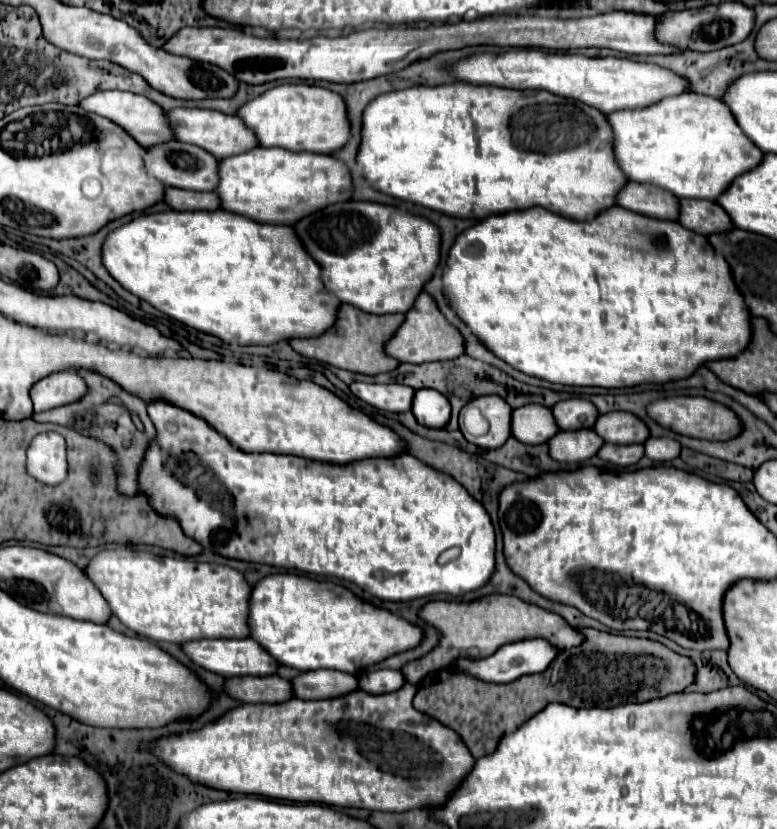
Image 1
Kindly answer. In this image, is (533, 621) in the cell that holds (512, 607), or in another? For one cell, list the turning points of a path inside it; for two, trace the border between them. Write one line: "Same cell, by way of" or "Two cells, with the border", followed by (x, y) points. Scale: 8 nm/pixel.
Same cell, by way of (519, 621)

